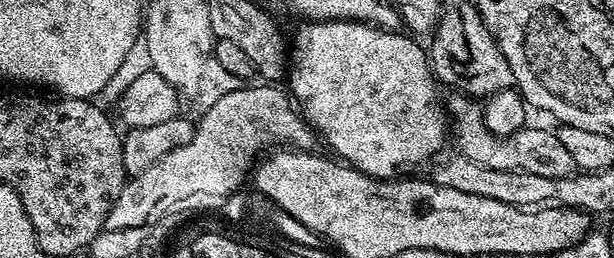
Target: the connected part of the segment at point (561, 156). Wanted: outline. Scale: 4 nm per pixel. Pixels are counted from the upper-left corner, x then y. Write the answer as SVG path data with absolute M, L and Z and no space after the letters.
M460 95L447 101L447 113L451 118L451 137L457 140L456 148L467 159L475 159L475 163L483 163L485 167L495 167L499 171L519 171L531 175L547 175L548 177L567 177L574 172L571 151L563 147L556 132L548 133L545 129L526 127L510 137L496 137L485 126L485 115L482 106L472 96Z

